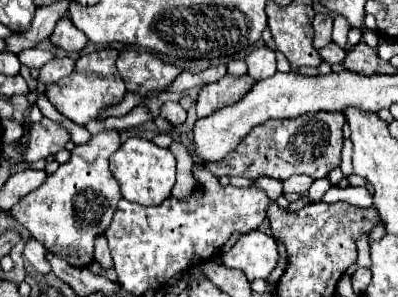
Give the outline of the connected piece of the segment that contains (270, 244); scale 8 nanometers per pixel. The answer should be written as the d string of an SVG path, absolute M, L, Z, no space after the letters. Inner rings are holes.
M251 231L241 235L235 245L221 255L221 263L225 267L241 269L249 281L267 279L277 265L277 245L275 239L261 233Z

